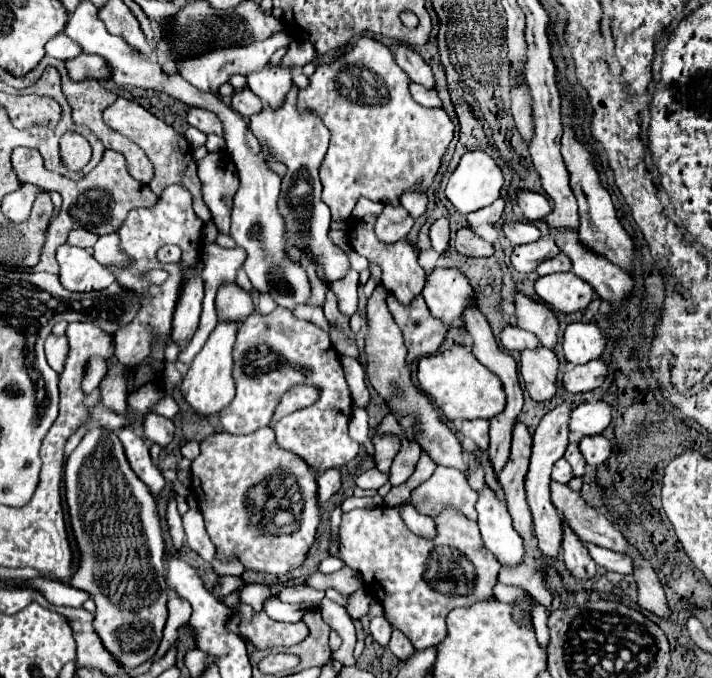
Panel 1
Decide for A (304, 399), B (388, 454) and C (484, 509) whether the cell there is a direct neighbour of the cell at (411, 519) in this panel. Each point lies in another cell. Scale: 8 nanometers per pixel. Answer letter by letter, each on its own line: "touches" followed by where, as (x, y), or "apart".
A: apart
B: apart
C: apart

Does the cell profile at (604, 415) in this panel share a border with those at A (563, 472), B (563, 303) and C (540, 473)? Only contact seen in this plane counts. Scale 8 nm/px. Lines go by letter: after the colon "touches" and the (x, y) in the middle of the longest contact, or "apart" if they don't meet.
A: apart
B: apart
C: touches (570, 417)

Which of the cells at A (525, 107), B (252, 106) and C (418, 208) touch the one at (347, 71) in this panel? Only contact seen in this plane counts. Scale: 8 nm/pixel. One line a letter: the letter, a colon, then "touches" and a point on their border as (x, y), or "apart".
A: apart
B: apart
C: touches (407, 189)

